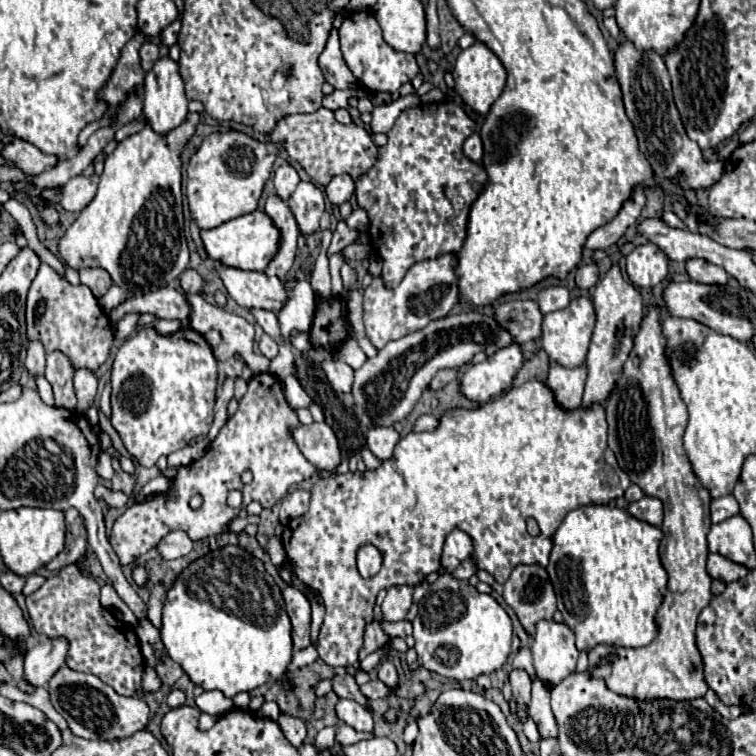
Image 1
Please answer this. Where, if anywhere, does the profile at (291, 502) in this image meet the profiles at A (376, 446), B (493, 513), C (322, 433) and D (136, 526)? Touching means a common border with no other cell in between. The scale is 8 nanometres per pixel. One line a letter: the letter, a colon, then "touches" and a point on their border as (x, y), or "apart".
A: apart
B: touches (305, 512)
C: apart
D: touches (287, 492)

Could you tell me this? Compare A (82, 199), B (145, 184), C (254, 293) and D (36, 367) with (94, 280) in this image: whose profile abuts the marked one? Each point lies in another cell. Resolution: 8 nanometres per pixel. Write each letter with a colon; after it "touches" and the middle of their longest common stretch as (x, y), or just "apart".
A: apart
B: touches (100, 268)
C: apart
D: apart

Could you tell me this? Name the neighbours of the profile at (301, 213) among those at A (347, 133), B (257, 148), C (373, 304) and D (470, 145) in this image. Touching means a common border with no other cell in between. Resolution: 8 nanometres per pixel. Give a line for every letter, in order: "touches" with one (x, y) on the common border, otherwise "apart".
A: touches (314, 183)
B: apart
C: apart
D: apart

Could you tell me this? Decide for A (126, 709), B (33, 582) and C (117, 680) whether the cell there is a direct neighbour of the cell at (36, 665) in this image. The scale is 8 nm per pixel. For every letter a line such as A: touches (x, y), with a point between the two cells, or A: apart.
A: touches (54, 674)
B: apart
C: touches (67, 645)

